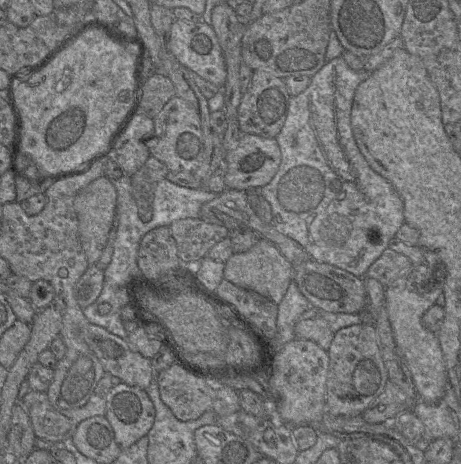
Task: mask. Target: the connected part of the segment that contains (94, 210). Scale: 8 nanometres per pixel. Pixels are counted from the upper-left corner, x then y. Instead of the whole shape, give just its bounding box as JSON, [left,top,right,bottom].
[74,175,117,265]

